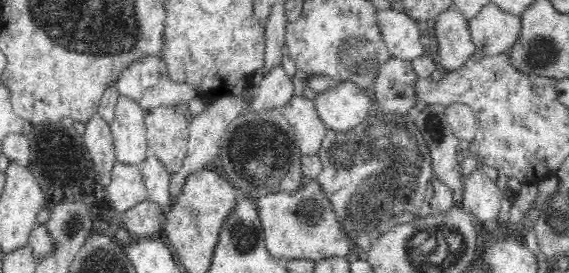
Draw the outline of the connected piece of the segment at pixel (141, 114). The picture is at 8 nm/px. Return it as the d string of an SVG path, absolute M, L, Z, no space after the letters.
M119 94L110 127L117 160L140 165L147 157L148 145L145 111L136 98Z

